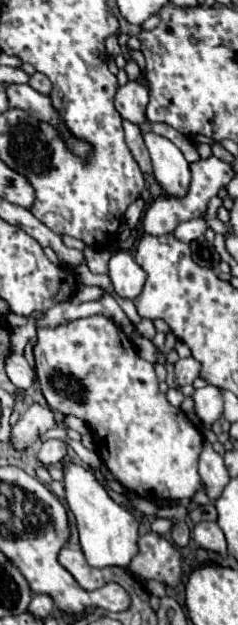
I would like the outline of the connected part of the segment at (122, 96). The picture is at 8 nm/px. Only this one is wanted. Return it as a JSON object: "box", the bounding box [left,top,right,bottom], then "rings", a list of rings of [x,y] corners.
{"box":[115,81,149,125],"rings":[[[137,81],[127,83],[127,85],[117,89],[115,109],[123,119],[127,119],[135,125],[145,125],[145,107],[147,107],[147,103],[149,103],[149,93]]]}

